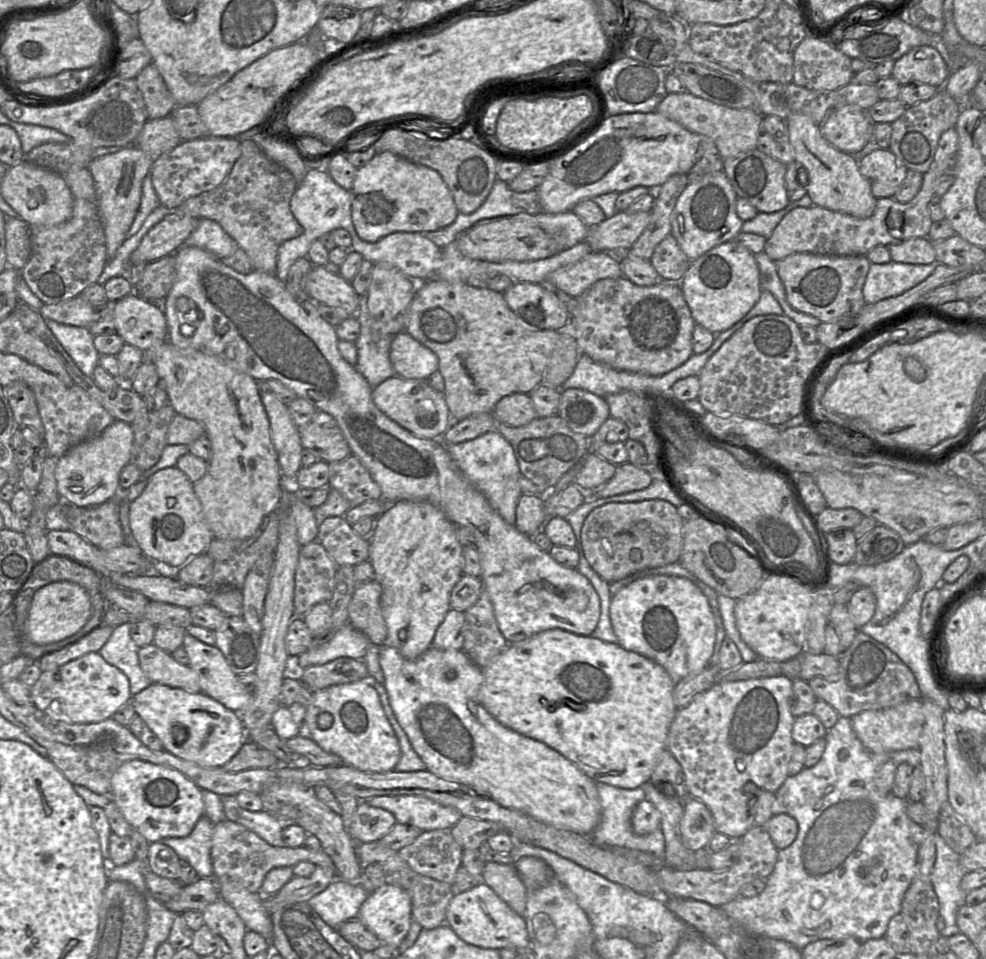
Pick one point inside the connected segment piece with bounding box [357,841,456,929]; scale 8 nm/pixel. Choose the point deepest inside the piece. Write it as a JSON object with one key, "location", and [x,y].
{"location":[430,898]}

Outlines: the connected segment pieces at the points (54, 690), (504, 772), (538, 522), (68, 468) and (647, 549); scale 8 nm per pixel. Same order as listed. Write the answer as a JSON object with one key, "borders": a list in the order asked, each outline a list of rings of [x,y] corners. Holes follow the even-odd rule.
{"borders":[[[[90,652],[53,670],[42,671],[38,681],[31,687],[33,705],[68,723],[97,723],[112,718],[113,714],[131,698],[128,677],[117,667],[106,662],[99,652]]],[[[383,645],[379,651],[379,664],[384,674],[384,686],[388,693],[393,712],[414,750],[426,764],[428,771],[441,778],[464,784],[472,788],[476,794],[489,798],[505,808],[521,811],[544,824],[561,830],[575,832],[580,835],[589,835],[598,826],[601,818],[601,805],[596,783],[554,749],[540,741],[514,732],[494,719],[478,700],[478,691],[484,681],[482,669],[480,669],[463,650],[441,650],[431,646],[419,657],[409,660],[404,658],[395,648]]],[[[522,494],[516,506],[516,528],[532,537],[541,531],[547,518],[544,510],[544,497],[539,494]]],[[[113,421],[102,433],[87,439],[56,459],[55,477],[61,499],[79,507],[93,507],[111,499],[119,488],[120,472],[130,462],[133,430],[123,421]]],[[[665,500],[607,503],[593,509],[585,518],[580,533],[581,544],[591,568],[607,583],[612,583],[641,570],[659,568],[680,561],[683,548],[683,524],[684,520],[678,514],[677,507]],[[603,538],[610,542],[612,554],[608,554],[603,547]]]]}

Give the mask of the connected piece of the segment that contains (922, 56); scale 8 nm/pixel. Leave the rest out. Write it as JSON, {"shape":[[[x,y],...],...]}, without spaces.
{"shape":[[[932,46],[912,48],[895,61],[892,77],[900,85],[929,84],[943,88],[951,72],[940,53]]]}

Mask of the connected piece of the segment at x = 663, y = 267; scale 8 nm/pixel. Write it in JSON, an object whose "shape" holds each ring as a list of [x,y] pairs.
{"shape":[[[670,234],[657,245],[650,262],[663,281],[680,283],[692,261]]]}

